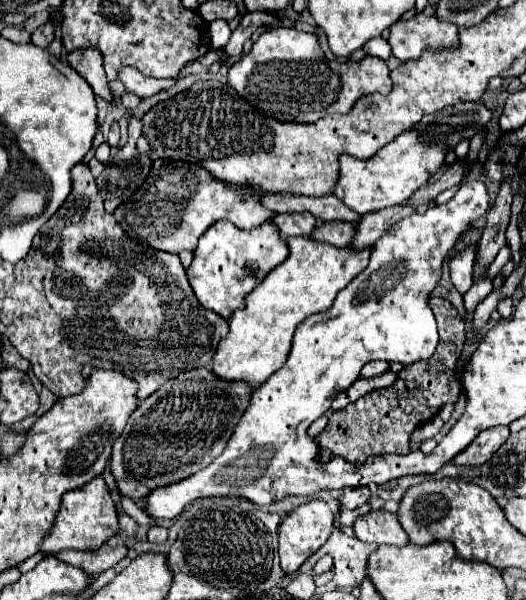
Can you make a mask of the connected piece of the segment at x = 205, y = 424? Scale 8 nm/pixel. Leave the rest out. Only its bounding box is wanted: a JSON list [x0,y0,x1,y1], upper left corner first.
[111,368,251,502]

